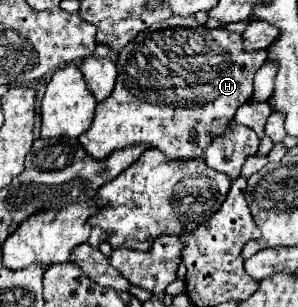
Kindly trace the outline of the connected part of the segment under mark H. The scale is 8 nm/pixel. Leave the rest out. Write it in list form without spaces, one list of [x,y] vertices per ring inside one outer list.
[[[170,18],[162,24],[182,24],[180,28],[164,30],[144,30],[128,46],[120,50],[118,58],[118,78],[108,100],[96,106],[96,116],[92,126],[80,134],[80,142],[88,154],[96,160],[110,156],[116,148],[150,142],[154,148],[170,158],[200,158],[202,150],[208,146],[210,136],[224,134],[226,126],[234,118],[236,110],[250,102],[252,98],[252,78],[256,70],[264,64],[264,50],[244,52],[242,34],[228,32],[226,28],[204,28],[194,22],[194,18]]]

